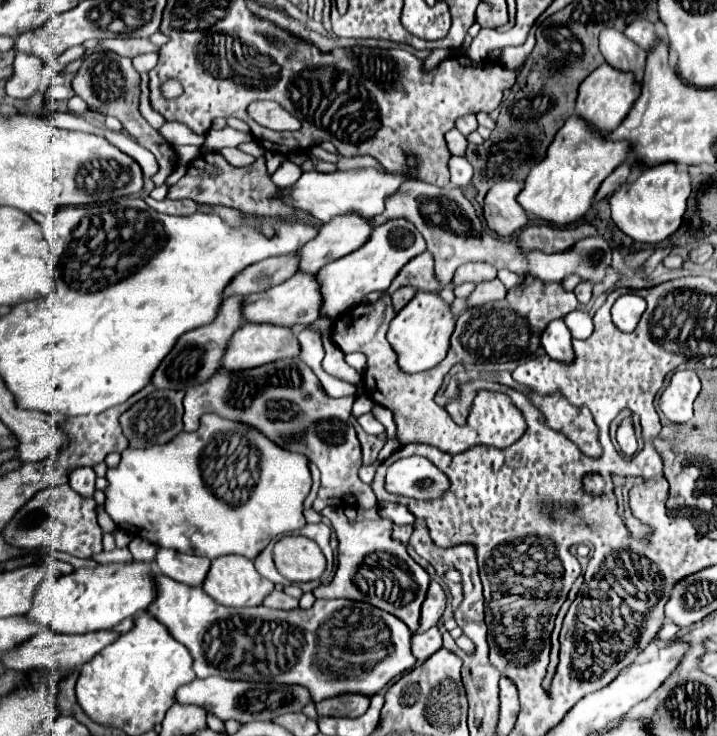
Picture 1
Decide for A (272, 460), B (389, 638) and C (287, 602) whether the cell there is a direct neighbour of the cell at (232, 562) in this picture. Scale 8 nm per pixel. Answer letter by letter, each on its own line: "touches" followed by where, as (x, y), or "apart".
A: touches (234, 554)
B: touches (226, 604)
C: touches (266, 594)

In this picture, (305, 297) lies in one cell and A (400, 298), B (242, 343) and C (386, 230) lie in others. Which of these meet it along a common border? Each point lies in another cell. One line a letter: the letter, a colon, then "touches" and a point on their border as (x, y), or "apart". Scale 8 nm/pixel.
A: apart
B: touches (267, 321)
C: touches (319, 294)

